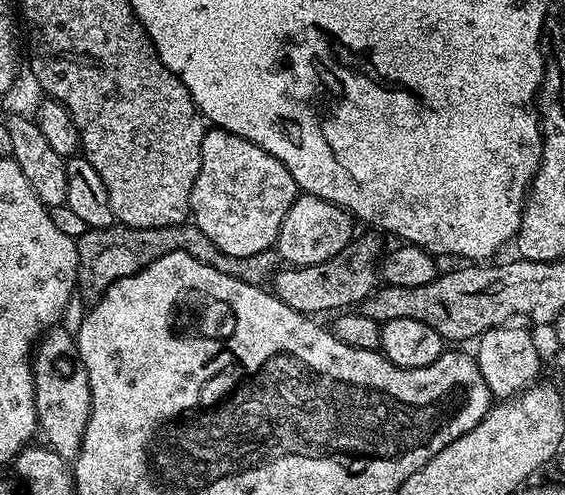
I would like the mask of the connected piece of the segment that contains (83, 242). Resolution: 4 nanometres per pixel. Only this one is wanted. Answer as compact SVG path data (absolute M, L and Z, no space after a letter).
M193 223L170 225L169 227L153 227L152 229L131 229L127 225L111 224L107 229L88 228L85 235L76 240L79 256L78 296L84 302L94 303L117 279L125 279L153 263L166 253L188 253L201 263L213 267L222 274L249 282L251 285L264 284L276 272L277 257L272 250L258 252L257 255L231 256L225 255Z

